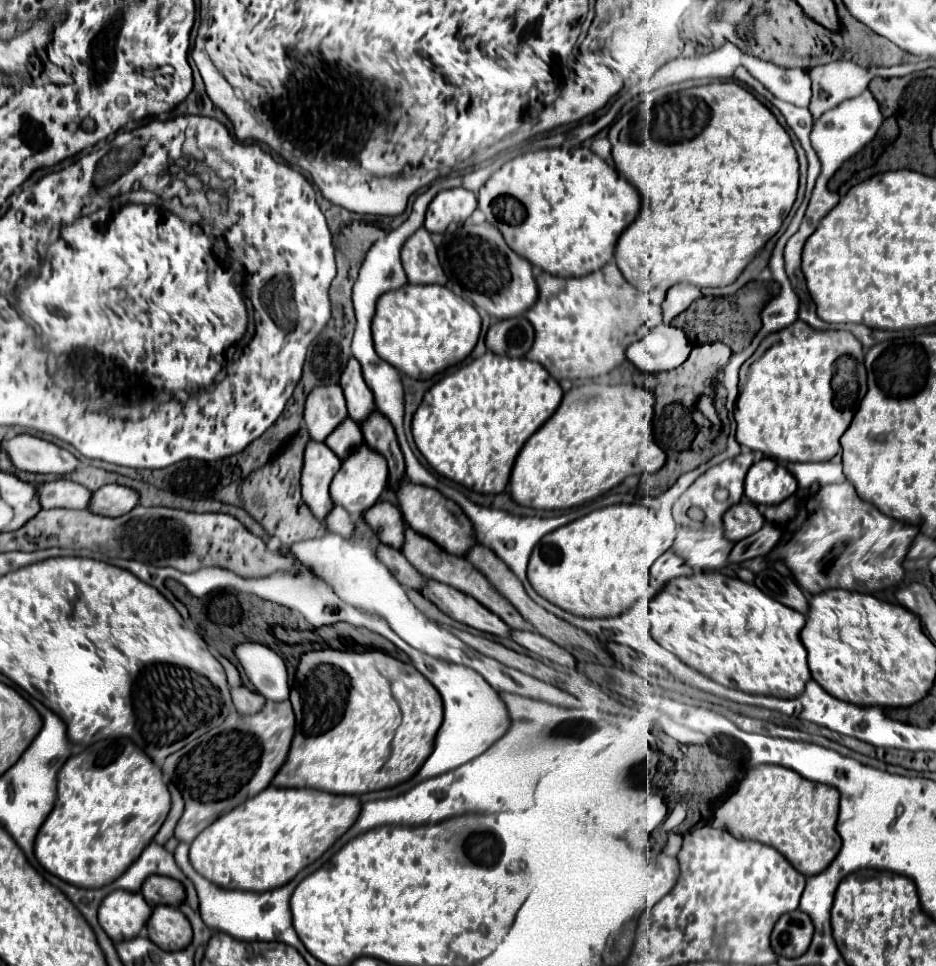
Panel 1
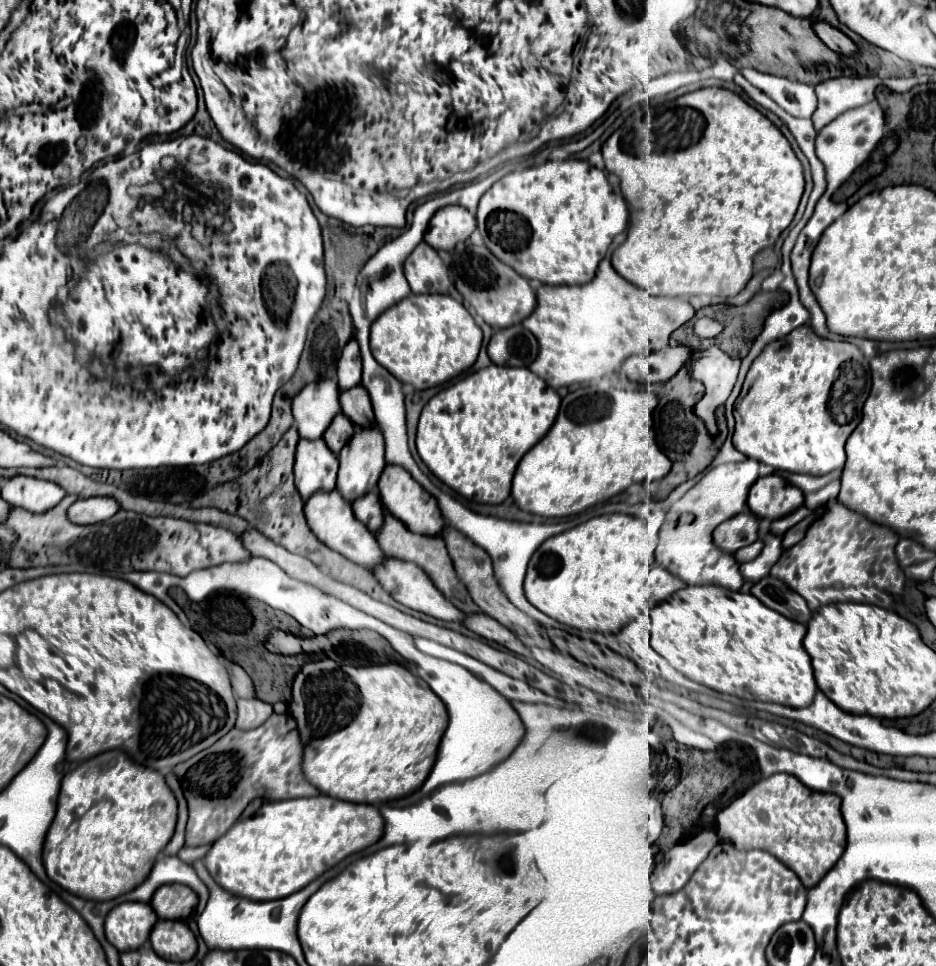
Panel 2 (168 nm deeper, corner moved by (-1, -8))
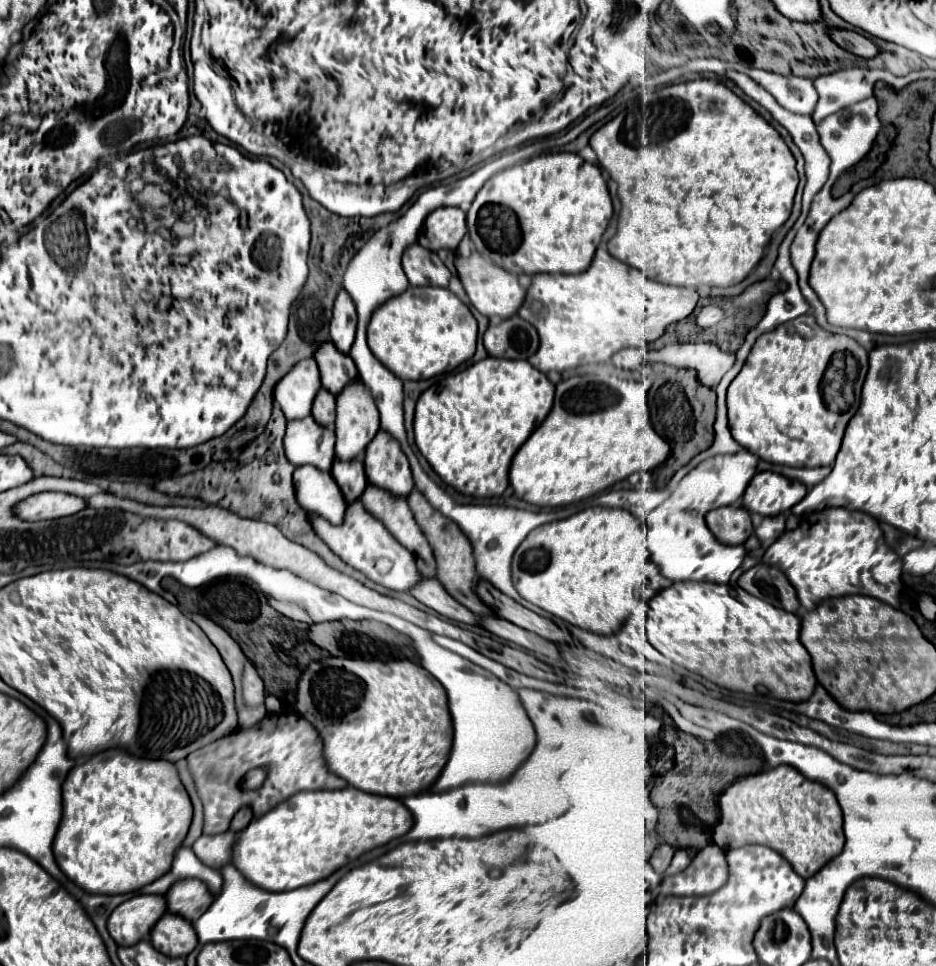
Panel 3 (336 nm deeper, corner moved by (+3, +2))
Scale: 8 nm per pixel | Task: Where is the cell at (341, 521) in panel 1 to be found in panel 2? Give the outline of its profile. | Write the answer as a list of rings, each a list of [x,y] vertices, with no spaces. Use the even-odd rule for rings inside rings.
[[[318,490],[314,492],[306,502],[304,502],[304,516],[308,520],[310,530],[316,534],[316,538],[320,542],[324,542],[328,548],[340,552],[342,556],[346,556],[348,560],[360,564],[360,566],[374,566],[380,564],[384,560],[384,554],[380,552],[380,546],[376,544],[376,538],[372,532],[368,532],[368,528],[364,528],[364,524],[360,524],[352,512],[352,506],[348,500],[344,500],[340,496],[338,490],[332,492],[324,492]]]

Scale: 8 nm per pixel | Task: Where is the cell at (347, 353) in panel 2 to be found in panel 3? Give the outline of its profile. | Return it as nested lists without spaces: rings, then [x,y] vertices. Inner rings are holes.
[[[340,290],[336,302],[334,302],[334,316],[330,322],[330,336],[336,348],[342,354],[350,354],[352,342],[354,342],[354,332],[356,332],[356,308],[348,294]]]

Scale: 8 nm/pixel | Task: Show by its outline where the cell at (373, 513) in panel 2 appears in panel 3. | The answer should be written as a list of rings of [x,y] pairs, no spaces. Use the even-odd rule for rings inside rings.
[[[334,460],[332,476],[336,478],[348,504],[360,500],[360,494],[364,494],[364,486],[368,486],[362,460],[352,460],[352,462]]]

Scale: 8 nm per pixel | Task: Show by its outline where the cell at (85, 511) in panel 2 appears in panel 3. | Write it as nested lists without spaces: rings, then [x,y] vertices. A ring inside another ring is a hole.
[[[42,492],[22,500],[16,506],[16,514],[22,520],[52,520],[76,514],[86,508],[86,498],[64,492]]]

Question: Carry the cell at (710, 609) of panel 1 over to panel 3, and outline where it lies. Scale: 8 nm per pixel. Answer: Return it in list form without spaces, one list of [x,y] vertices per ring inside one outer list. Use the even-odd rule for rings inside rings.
[[[692,580],[670,584],[666,590],[658,592],[648,602],[646,634],[650,644],[666,658],[670,658],[674,664],[684,666],[686,670],[700,674],[706,680],[734,692],[766,694],[772,698],[800,702],[806,700],[816,686],[810,654],[798,638],[800,618],[780,608],[774,608],[772,604],[748,594],[740,586]]]

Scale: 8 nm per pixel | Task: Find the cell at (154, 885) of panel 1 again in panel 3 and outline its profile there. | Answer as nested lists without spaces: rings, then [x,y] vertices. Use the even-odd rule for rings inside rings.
[[[194,878],[174,882],[166,892],[166,906],[170,912],[180,914],[186,920],[194,920],[198,914],[206,910],[212,902],[212,894],[208,892],[206,884]]]

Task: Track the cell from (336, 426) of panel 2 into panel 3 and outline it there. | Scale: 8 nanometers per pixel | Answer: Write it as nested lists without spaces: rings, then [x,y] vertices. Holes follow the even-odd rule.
[[[320,388],[320,392],[316,394],[314,406],[312,406],[312,416],[314,420],[324,426],[324,428],[334,428],[334,420],[336,420],[336,396],[330,394],[328,390]]]

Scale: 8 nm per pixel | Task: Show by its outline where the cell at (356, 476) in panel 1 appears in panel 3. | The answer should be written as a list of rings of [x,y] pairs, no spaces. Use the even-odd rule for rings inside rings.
[[[360,380],[350,382],[348,388],[344,388],[336,396],[336,458],[342,462],[362,460],[368,442],[372,442],[378,430],[380,430],[380,414],[368,388]]]

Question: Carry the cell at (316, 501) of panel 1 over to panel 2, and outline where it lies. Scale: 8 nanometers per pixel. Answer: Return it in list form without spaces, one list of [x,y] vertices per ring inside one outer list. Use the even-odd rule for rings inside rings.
[[[300,440],[296,446],[294,476],[300,496],[306,500],[316,490],[336,488],[338,458],[324,440]]]

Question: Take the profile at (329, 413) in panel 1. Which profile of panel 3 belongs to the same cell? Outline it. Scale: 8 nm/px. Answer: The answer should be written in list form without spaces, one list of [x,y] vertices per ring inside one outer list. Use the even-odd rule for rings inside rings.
[[[308,358],[298,362],[274,388],[274,400],[280,404],[286,420],[312,416],[312,402],[322,388],[318,364]]]

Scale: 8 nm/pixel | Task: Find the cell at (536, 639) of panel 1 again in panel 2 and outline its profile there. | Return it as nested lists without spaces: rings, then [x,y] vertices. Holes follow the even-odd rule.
[[[466,614],[462,624],[472,630],[474,634],[486,638],[486,640],[492,640],[492,642],[498,642],[502,646],[506,646],[508,650],[516,652],[516,654],[522,654],[522,656],[528,656],[528,650],[526,646],[516,638],[512,636],[512,632],[508,632],[508,628],[504,628],[502,624],[496,624],[496,620],[484,616],[484,614]]]

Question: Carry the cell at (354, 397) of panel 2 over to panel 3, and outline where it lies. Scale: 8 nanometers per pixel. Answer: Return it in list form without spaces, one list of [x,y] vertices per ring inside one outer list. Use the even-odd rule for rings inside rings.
[[[332,342],[316,350],[316,362],[322,376],[322,386],[338,396],[352,380],[358,380],[358,370],[350,356],[340,354]]]

